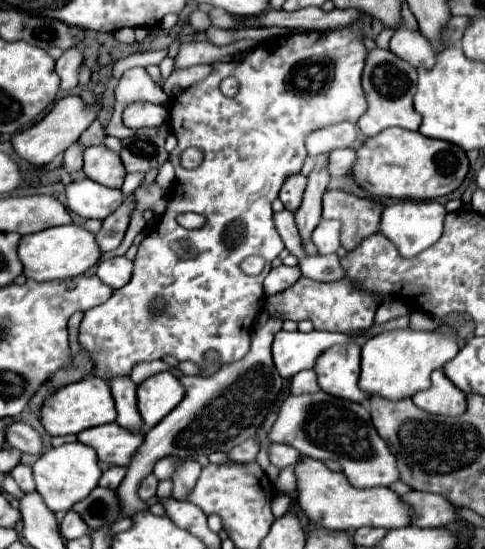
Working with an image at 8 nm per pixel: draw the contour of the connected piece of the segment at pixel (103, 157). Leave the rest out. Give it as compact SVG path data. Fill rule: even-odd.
M104 144L90 146L84 152L84 174L108 188L122 188L126 170L118 154L108 150Z

